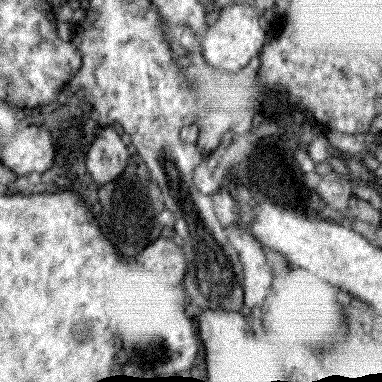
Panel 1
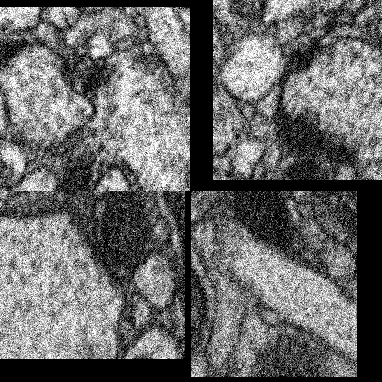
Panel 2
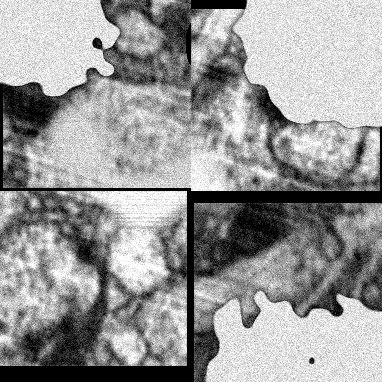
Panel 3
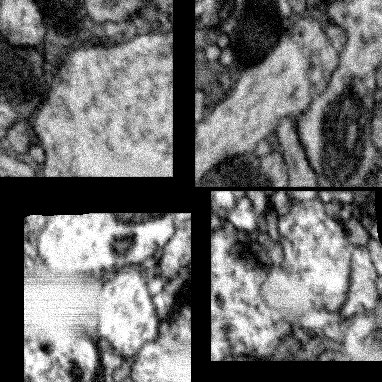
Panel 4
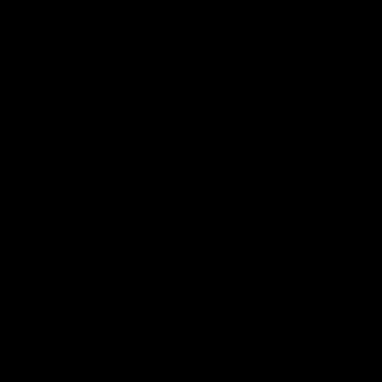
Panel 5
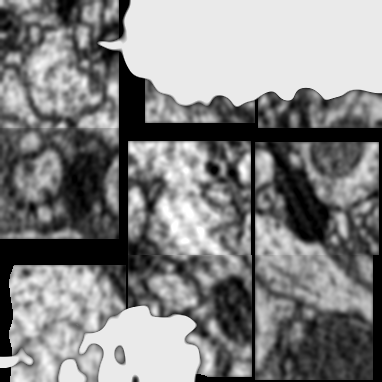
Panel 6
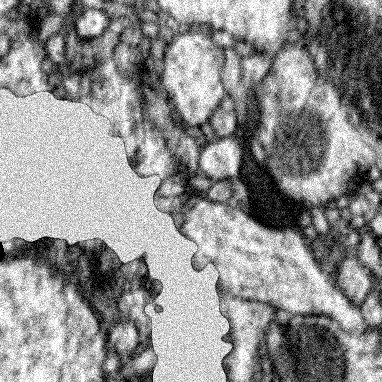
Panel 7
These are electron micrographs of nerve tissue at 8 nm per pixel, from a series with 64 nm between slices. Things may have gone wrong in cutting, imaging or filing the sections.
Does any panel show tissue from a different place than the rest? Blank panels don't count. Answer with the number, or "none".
none

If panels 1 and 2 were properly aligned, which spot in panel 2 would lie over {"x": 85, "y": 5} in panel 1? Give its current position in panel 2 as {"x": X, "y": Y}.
{"x": 99, "y": 63}

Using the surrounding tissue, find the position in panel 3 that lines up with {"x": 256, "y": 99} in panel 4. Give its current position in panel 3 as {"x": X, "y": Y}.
{"x": 240, "y": 285}

